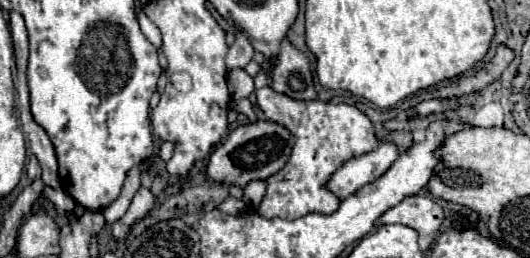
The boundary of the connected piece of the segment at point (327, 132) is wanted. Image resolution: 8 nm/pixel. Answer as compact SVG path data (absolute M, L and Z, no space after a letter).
M241 68L227 70L227 88L233 100L239 100L241 96L247 98L255 92L257 104L265 112L265 118L285 124L285 128L289 128L295 138L289 162L281 172L269 178L267 196L255 212L265 218L283 220L297 220L311 212L333 214L339 208L339 198L333 196L325 188L325 184L345 160L371 152L379 144L373 132L373 122L363 112L347 104L329 104L323 100L293 100L285 94L275 92L271 86L255 90L253 78Z

